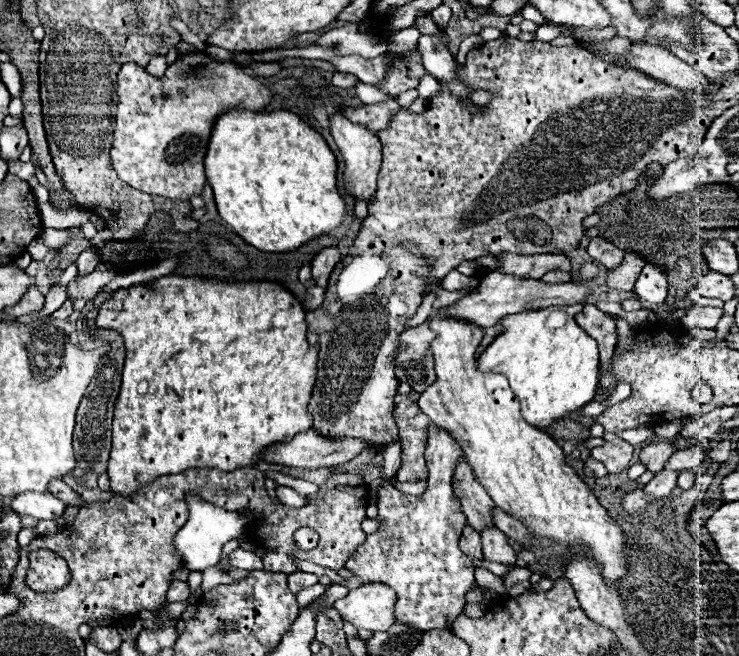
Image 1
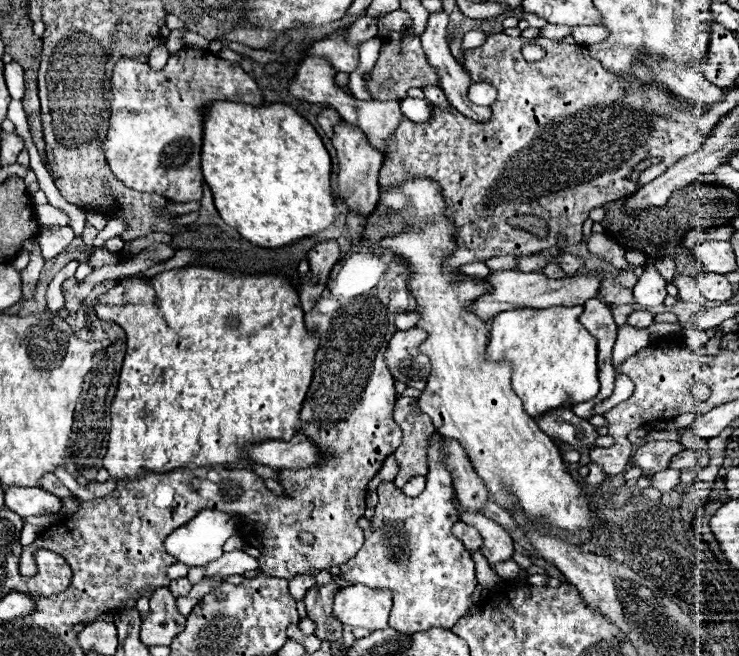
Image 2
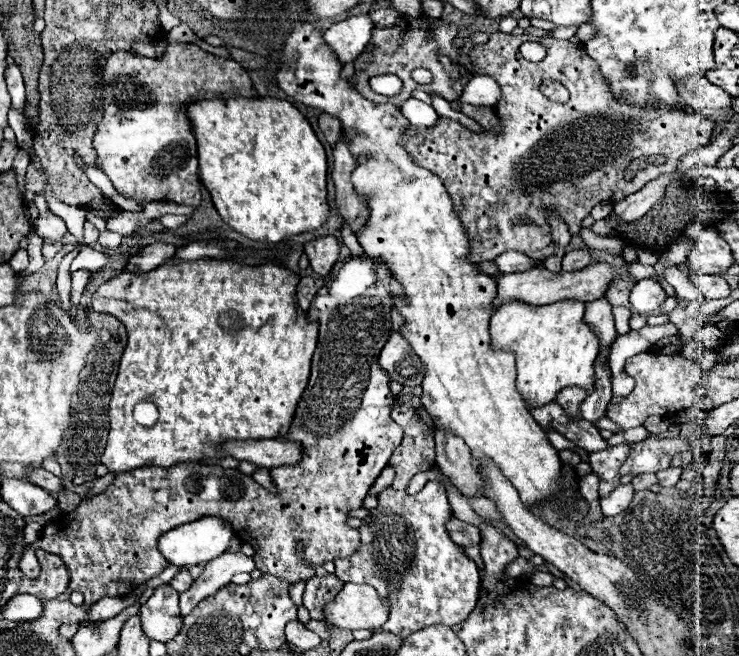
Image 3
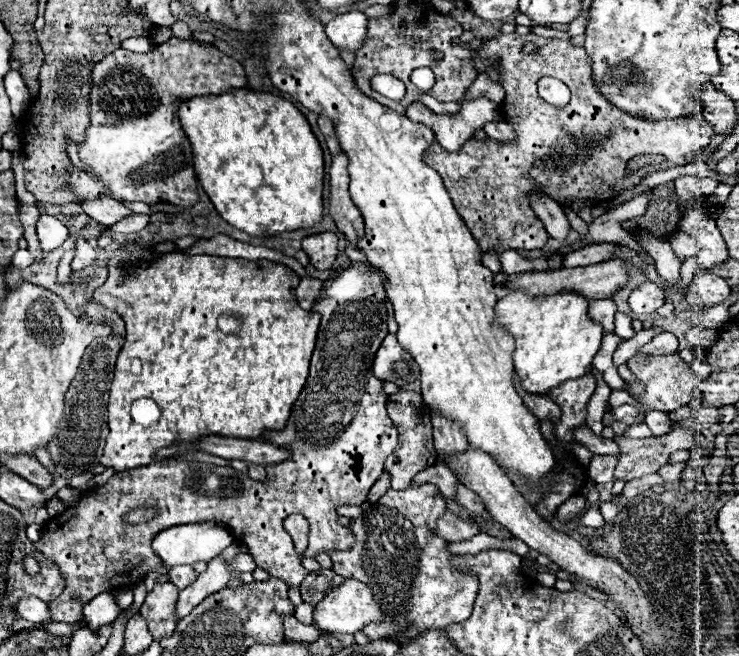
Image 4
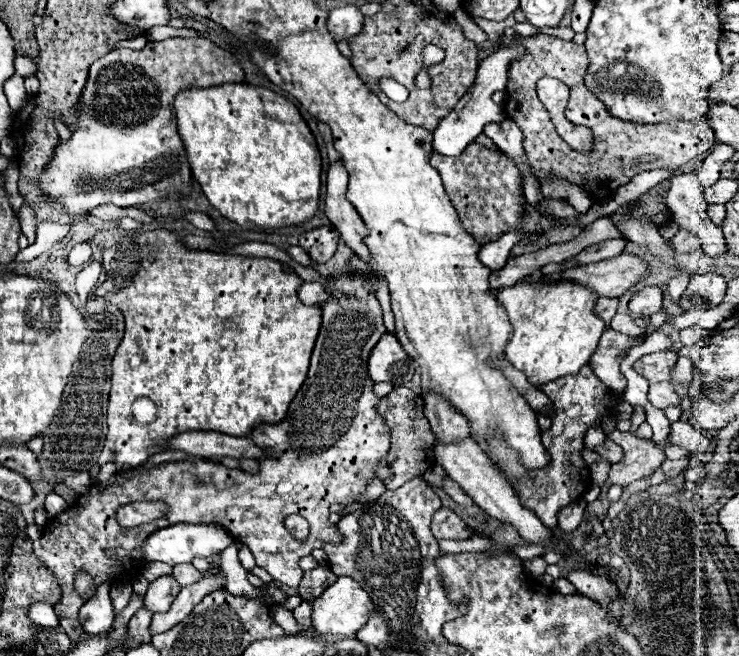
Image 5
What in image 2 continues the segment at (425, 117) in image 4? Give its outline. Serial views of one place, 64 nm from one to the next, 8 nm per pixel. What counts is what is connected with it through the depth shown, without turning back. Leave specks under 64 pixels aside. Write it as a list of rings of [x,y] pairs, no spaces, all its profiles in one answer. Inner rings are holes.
[[[404,98],[400,110],[412,122],[428,122],[432,118],[432,104],[422,98]]]

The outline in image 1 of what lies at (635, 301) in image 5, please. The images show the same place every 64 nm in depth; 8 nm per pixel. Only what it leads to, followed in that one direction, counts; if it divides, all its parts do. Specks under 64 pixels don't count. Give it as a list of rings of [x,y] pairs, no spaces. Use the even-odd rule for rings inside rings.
[[[646,264],[642,268],[642,274],[636,280],[634,292],[642,302],[646,302],[650,306],[664,304],[664,298],[668,296],[668,278],[666,278],[666,274],[662,274],[660,268]]]

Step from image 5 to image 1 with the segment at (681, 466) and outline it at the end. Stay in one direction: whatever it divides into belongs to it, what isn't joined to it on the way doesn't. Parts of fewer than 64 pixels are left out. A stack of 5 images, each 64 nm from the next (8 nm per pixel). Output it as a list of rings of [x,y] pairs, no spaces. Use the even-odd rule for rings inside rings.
[[[662,470],[660,474],[656,474],[656,476],[644,486],[644,492],[656,496],[658,500],[668,498],[670,492],[676,488],[678,474],[680,474],[680,472],[676,472],[676,470]]]

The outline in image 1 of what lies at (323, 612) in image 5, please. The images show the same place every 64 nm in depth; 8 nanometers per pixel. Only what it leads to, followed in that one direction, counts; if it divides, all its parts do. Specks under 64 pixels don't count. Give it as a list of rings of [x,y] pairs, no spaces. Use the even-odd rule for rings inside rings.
[[[364,584],[334,602],[340,616],[356,628],[370,632],[388,630],[394,624],[396,592],[384,584]]]

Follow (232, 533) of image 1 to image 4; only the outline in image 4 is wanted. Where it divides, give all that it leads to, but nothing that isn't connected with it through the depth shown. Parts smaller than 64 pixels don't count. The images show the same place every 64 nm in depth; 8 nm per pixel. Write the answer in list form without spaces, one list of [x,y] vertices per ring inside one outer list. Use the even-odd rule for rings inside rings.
[[[204,522],[204,524],[182,524],[182,526],[172,526],[162,532],[158,532],[152,540],[152,550],[154,554],[168,566],[178,566],[178,564],[194,564],[194,562],[210,562],[216,558],[224,548],[228,548],[234,542],[230,530],[224,524],[216,522]]]

